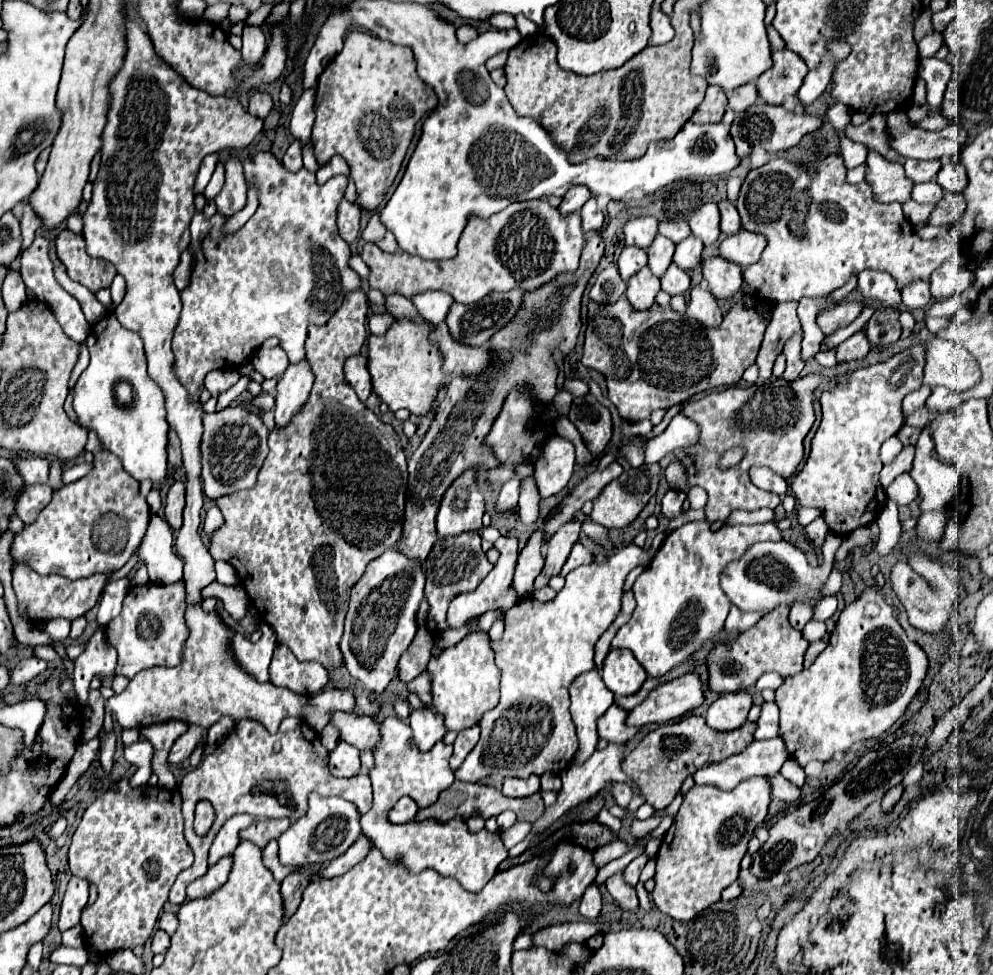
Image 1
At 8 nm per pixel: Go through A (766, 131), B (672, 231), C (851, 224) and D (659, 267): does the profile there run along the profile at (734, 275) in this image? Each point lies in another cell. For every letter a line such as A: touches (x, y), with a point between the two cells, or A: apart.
A: apart
B: apart
C: touches (742, 278)
D: apart

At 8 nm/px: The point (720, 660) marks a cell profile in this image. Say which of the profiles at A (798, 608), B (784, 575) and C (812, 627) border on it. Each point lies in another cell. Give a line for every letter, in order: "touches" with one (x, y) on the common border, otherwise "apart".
A: touches (790, 623)
B: touches (776, 607)
C: touches (804, 637)

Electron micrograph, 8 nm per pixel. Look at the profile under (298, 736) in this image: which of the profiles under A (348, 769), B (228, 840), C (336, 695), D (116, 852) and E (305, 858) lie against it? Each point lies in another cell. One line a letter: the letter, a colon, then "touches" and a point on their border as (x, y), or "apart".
A: touches (340, 777)
B: touches (221, 827)
C: touches (309, 725)
D: touches (185, 839)
E: touches (327, 796)

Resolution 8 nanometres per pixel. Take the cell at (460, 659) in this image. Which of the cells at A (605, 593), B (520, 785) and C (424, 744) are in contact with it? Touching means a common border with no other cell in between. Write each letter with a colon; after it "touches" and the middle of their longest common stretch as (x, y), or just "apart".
A: touches (500, 680)
B: apart
C: touches (441, 715)

